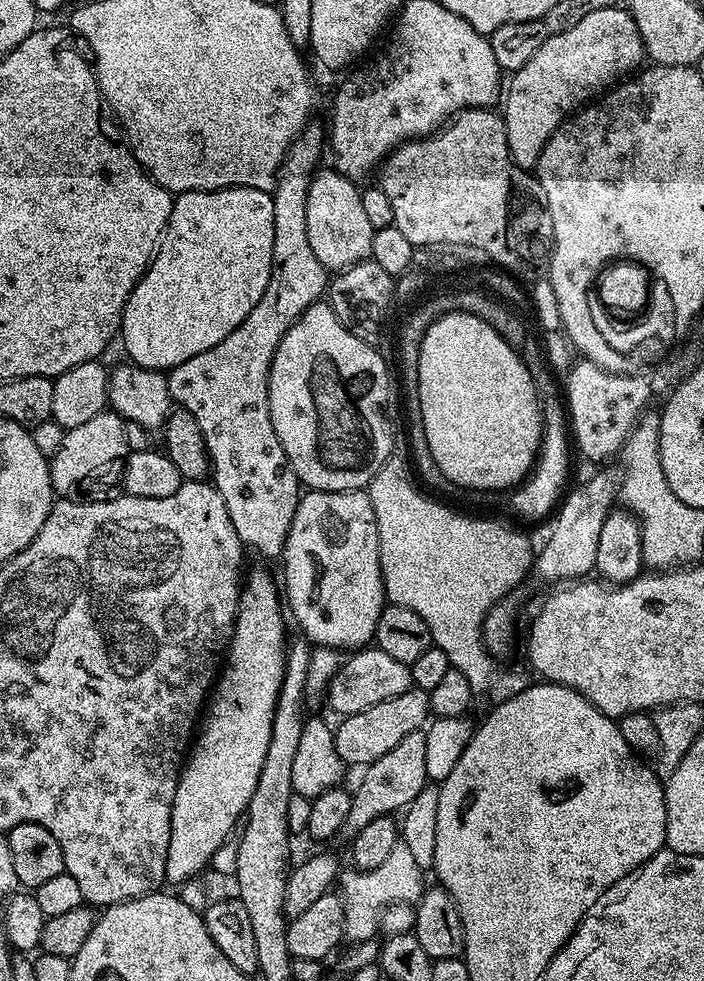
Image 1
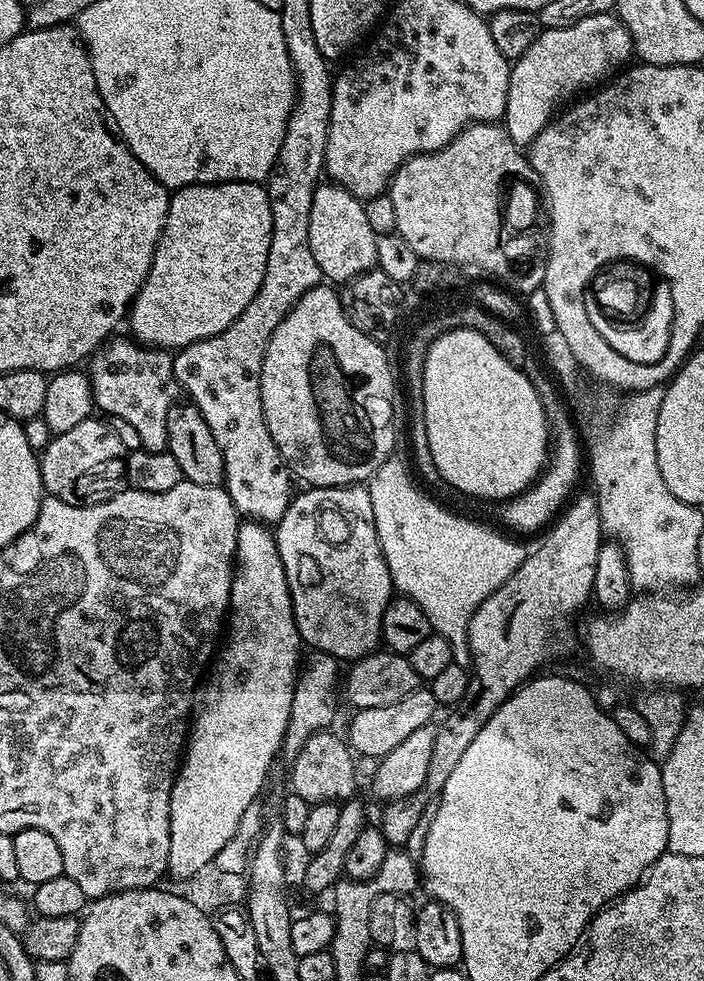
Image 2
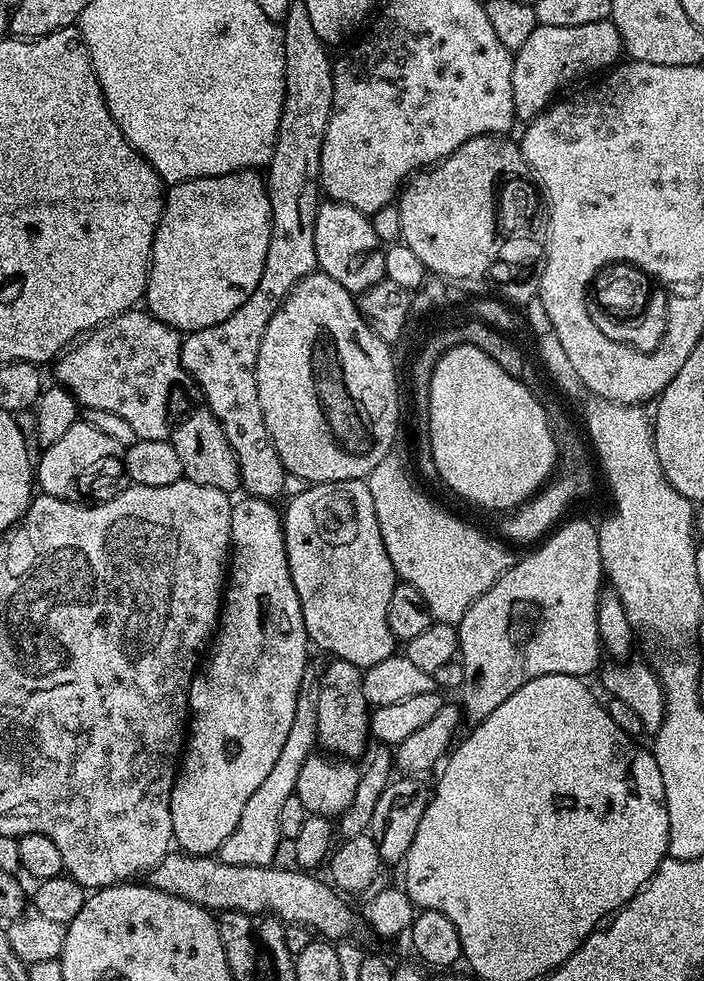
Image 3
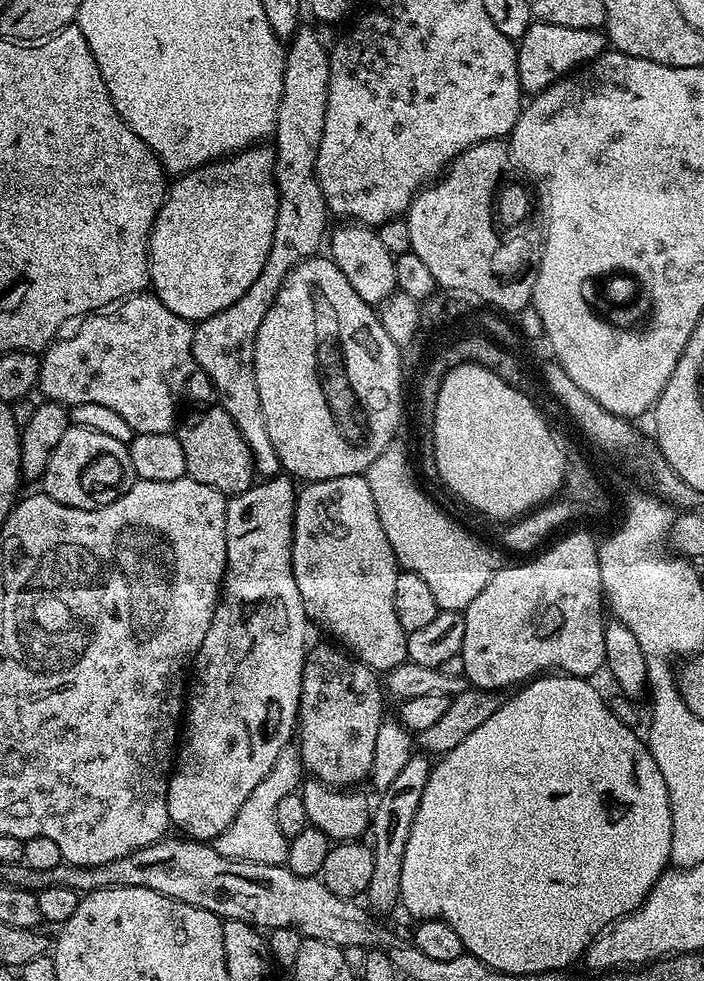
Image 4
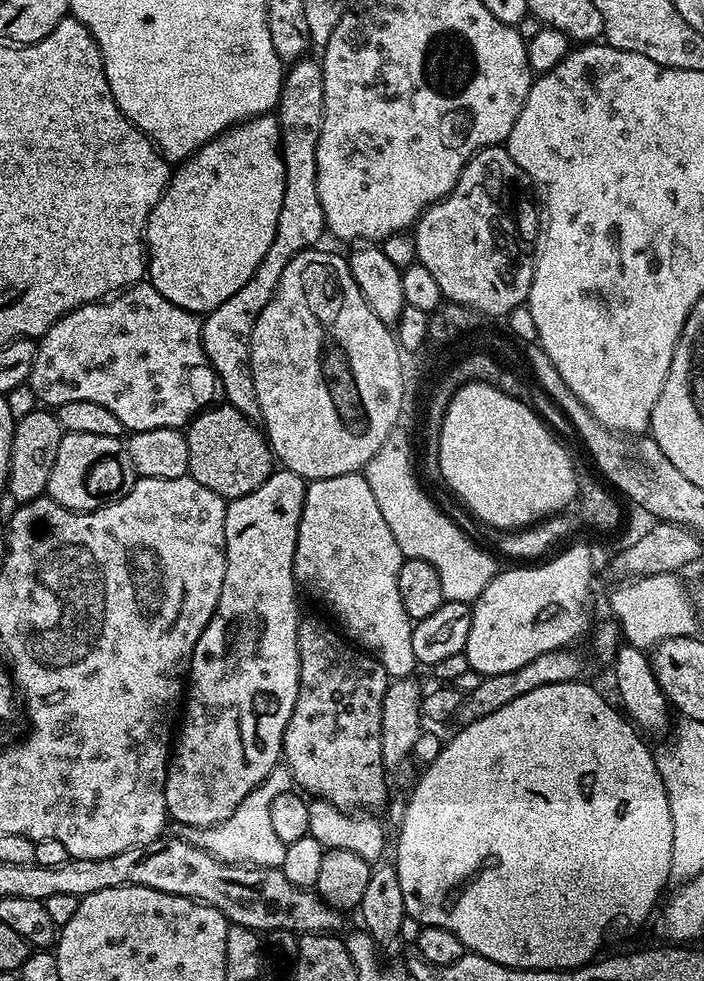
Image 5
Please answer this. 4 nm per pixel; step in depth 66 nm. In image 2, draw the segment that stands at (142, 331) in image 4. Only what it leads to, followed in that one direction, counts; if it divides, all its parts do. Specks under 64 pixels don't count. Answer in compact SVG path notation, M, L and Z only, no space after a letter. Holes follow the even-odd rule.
M132 338L116 339L109 339L97 348L86 368L88 380L92 383L95 407L99 411L101 408L105 417L113 416L130 422L139 433L143 451L165 451L168 443L168 412L174 406L172 395L178 392L172 356L167 351L145 346Z

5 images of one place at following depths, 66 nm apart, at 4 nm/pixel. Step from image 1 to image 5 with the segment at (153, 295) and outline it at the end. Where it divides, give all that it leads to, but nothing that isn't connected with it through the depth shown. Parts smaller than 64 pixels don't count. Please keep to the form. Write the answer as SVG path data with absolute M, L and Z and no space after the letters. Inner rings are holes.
M275 115L256 116L252 120L243 120L232 128L227 128L223 134L216 136L210 142L202 144L193 156L187 160L179 161L180 168L171 173L168 185L160 195L160 201L154 206L154 210L148 215L148 225L144 228L146 241L146 276L147 279L162 294L162 298L170 298L174 306L182 306L182 310L197 314L213 312L230 294L242 290L246 282L258 270L258 262L266 258L266 250L270 250L270 242L274 242L274 234L278 230L278 214L282 210L282 194L284 193L284 159L280 153L280 122Z

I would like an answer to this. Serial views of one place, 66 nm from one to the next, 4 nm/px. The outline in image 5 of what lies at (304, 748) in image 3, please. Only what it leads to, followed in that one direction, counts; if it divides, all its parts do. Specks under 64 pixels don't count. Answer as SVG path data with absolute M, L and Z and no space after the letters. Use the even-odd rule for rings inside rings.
M277 766L258 787L250 790L250 794L246 794L246 798L242 798L238 810L234 810L234 814L230 814L230 818L226 818L212 828L184 828L182 832L183 839L187 840L189 844L198 846L203 852L208 852L216 860L221 860L223 864L246 864L253 868L280 869L282 858L286 858L288 846L282 842L282 838L278 838L278 833L272 829L270 806L273 804L274 798L278 798L278 794L286 794L293 791L293 788L290 770L286 766Z

